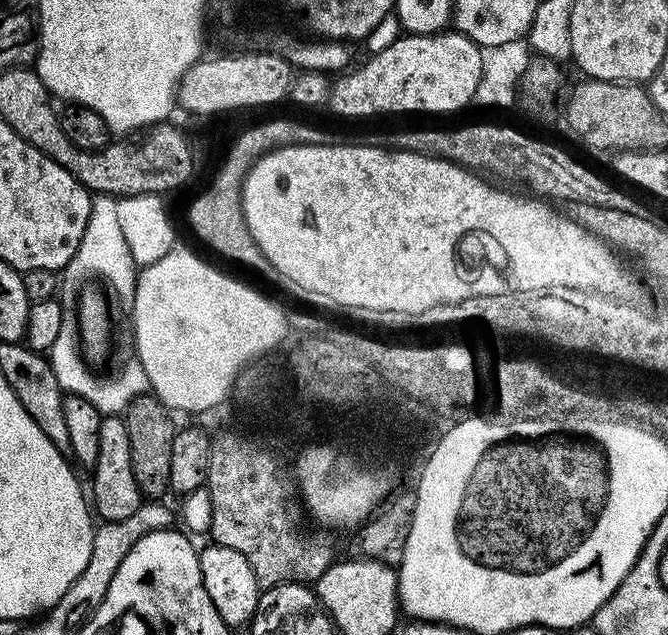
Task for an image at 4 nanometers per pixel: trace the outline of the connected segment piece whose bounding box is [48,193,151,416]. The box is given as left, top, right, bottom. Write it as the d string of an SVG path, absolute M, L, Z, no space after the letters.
M104 193L93 195L90 218L87 219L86 231L82 236L82 242L79 243L79 250L60 274L58 298L63 306L61 332L48 357L60 388L67 395L84 398L103 416L123 413L134 398L147 395L151 387L148 376L139 364L126 369L123 374L114 376L100 376L90 372L82 360L82 345L79 341L79 296L88 280L102 280L108 284L118 301L124 303L124 306L131 305L135 300L139 271L134 256L130 253L130 246L123 237L117 199Z

